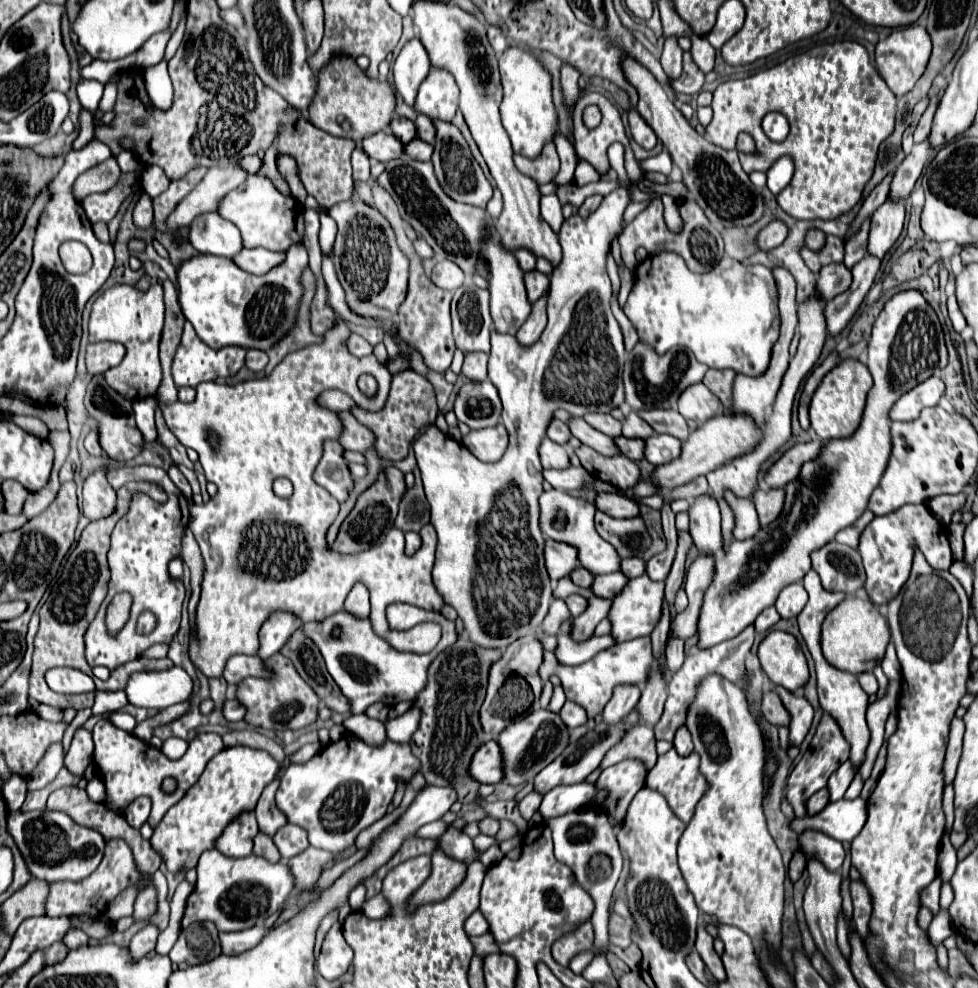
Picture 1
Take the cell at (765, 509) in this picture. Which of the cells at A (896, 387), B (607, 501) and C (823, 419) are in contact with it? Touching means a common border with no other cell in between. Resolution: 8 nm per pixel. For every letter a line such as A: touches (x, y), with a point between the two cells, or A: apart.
A: touches (780, 512)
B: apart
C: apart

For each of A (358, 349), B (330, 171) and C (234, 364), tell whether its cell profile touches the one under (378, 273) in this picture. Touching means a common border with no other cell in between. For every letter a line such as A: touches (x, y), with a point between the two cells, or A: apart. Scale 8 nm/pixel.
A: apart
B: touches (340, 202)
C: apart

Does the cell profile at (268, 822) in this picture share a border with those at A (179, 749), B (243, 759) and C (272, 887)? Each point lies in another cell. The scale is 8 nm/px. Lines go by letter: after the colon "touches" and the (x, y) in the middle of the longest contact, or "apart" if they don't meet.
A: apart
B: touches (265, 785)
C: apart

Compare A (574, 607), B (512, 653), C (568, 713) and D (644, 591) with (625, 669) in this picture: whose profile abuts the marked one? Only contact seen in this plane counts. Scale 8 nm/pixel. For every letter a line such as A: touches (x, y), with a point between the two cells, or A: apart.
A: apart
B: touches (538, 668)
C: touches (579, 705)
D: touches (632, 639)

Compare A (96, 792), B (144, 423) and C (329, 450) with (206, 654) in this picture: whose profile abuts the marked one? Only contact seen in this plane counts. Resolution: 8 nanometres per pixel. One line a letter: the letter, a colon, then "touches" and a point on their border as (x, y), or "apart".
A: apart
B: touches (155, 402)
C: touches (317, 465)

